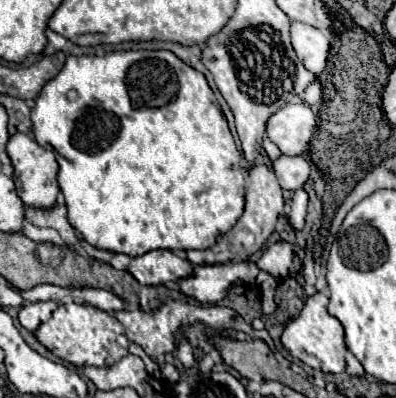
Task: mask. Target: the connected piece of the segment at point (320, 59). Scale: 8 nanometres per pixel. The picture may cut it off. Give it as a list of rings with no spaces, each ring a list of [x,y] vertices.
[[[293,22],[291,42],[293,42],[293,48],[295,48],[299,60],[303,62],[303,66],[309,72],[313,72],[315,76],[319,76],[327,66],[327,56],[329,56],[329,48],[331,48],[329,34],[317,30],[313,26],[307,26],[303,22]]]

